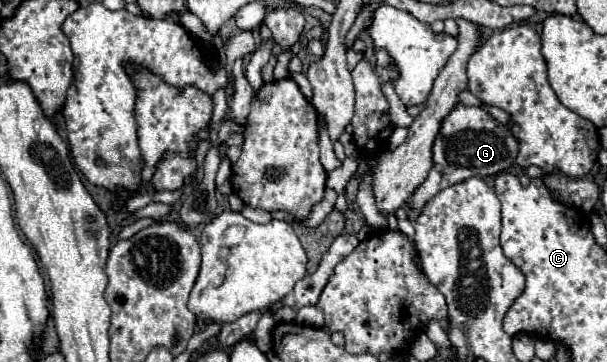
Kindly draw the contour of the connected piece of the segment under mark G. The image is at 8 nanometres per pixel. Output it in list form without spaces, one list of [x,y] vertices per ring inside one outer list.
[[[458,104],[442,122],[442,130],[438,138],[434,140],[434,166],[428,174],[428,178],[418,186],[418,190],[410,198],[408,218],[414,220],[426,200],[436,196],[442,188],[448,188],[456,182],[468,180],[472,176],[492,176],[508,170],[516,156],[518,156],[518,140],[510,132],[508,126],[496,122],[486,110],[476,106],[464,106]]]

